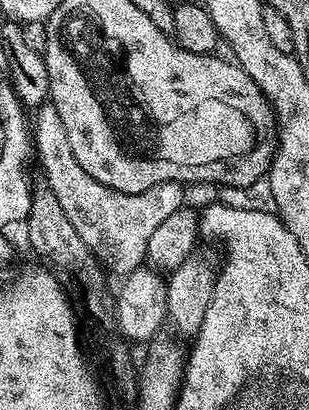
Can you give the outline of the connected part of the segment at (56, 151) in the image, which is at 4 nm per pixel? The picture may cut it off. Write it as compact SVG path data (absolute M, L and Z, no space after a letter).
M49 103L41 105L33 114L32 149L36 154L37 164L38 161L42 164L41 176L48 183L48 187L52 187L52 195L56 195L56 199L60 199L60 207L64 207L64 215L68 215L72 227L76 227L80 239L84 239L84 243L94 253L99 265L105 267L111 274L114 272L120 273L119 275L127 275L142 267L146 261L148 239L152 239L156 227L160 227L160 223L164 223L164 219L168 219L168 215L183 208L183 186L176 181L160 183L143 193L121 193L115 189L104 187L104 183L96 183L96 179L92 179L92 175L88 175L88 171L84 171L84 167L80 167L76 155L72 155L72 146L68 144L68 134L64 132L64 123L60 123L60 115L56 111L56 107Z

